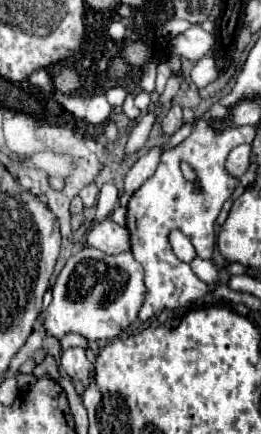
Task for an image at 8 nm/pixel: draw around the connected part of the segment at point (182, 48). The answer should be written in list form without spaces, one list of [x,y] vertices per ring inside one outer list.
[[[191,26],[189,30],[171,40],[171,54],[197,62],[211,50],[213,44],[215,44],[213,34],[205,32],[201,26]]]

